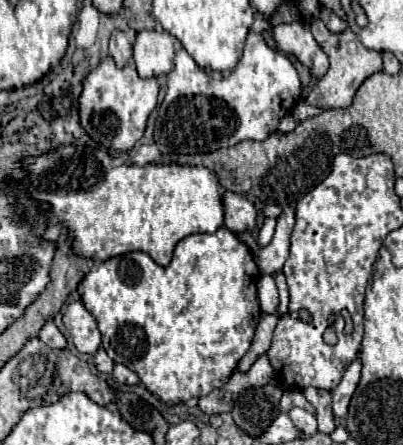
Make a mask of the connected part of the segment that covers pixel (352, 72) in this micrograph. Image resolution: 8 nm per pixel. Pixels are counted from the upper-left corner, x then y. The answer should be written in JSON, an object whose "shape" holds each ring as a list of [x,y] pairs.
{"shape":[[[317,19],[315,23],[311,23],[311,31],[315,40],[322,46],[324,51],[329,55],[329,69],[325,73],[323,79],[317,81],[317,85],[309,91],[307,95],[307,103],[309,105],[317,105],[323,109],[333,109],[333,107],[349,107],[359,85],[371,77],[373,73],[381,71],[381,53],[367,49],[359,37],[353,31],[345,31],[342,34],[332,34],[326,32],[324,23]]]}

